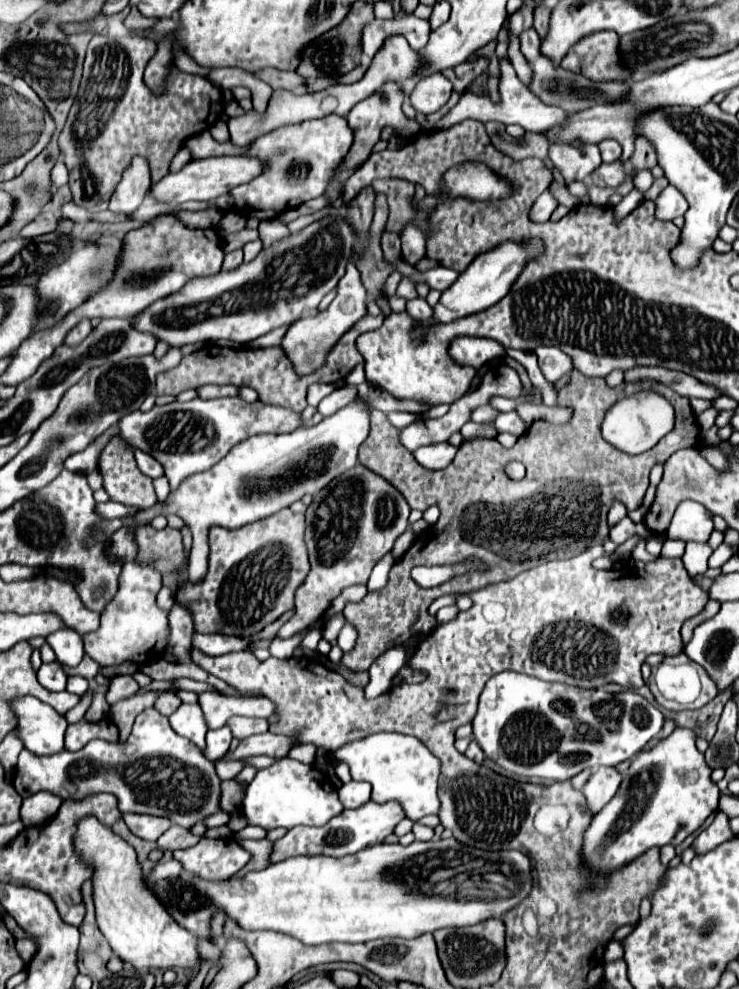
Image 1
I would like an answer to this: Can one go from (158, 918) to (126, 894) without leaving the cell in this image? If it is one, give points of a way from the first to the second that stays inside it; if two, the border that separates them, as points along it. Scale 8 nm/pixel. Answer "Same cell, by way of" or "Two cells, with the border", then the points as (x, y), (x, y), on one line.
Same cell, by way of (146, 902)

